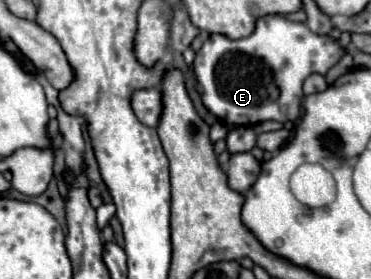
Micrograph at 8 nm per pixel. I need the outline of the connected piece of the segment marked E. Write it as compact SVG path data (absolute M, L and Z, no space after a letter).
M267 16L259 18L255 24L255 30L247 38L229 40L221 34L211 34L211 38L201 46L201 50L195 56L193 62L193 74L197 82L203 88L201 100L203 106L217 116L223 124L239 124L239 126L255 126L265 120L277 120L277 122L295 122L301 116L301 98L303 80L313 74L327 74L331 66L339 62L339 58L345 54L341 50L339 42L331 40L329 36L313 34L305 24L291 22L285 16Z

